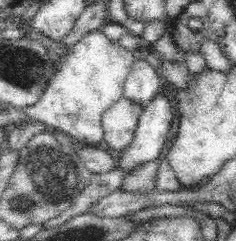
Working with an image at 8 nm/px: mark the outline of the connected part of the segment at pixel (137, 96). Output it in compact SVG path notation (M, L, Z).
M142 59L134 60L123 88L123 98L140 105L149 103L161 90L160 76L154 67Z

